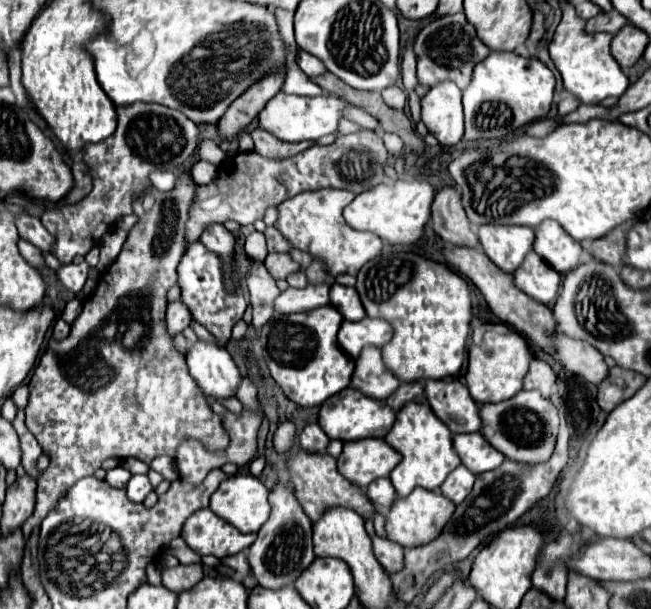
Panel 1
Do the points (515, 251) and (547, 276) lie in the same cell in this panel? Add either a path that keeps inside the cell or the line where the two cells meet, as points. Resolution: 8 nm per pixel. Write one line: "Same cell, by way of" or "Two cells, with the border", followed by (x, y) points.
Two cells, with the border (513, 273), (518, 269), (518, 266), (520, 266), (520, 264), (522, 264), (522, 262), (526, 259), (526, 256), (533, 251)

